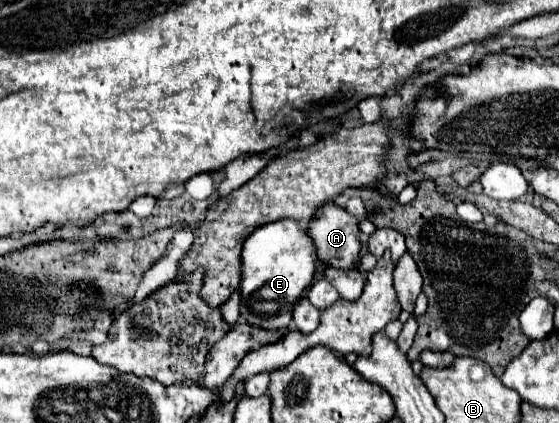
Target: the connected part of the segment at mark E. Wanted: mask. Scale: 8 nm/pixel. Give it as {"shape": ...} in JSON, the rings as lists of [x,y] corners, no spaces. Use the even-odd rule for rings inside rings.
{"shape":[[[278,219],[274,223],[258,227],[242,249],[242,303],[240,315],[264,329],[290,327],[292,309],[298,303],[306,287],[310,287],[316,271],[316,247],[306,227],[300,227],[296,219]]]}

